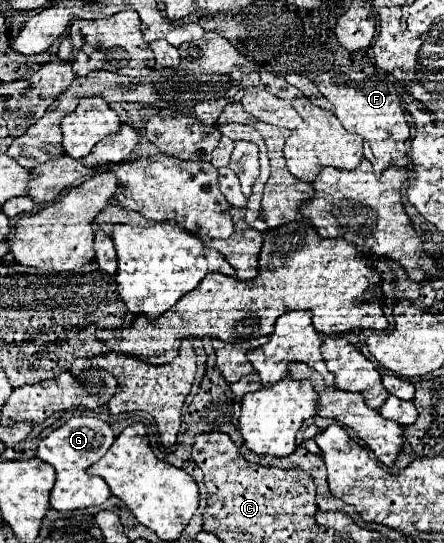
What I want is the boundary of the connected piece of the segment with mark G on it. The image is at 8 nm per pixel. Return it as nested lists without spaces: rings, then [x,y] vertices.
[[[71,417],[61,427],[53,429],[45,439],[39,441],[37,457],[45,463],[53,465],[57,471],[55,485],[51,489],[51,507],[57,511],[73,511],[73,509],[85,509],[85,507],[99,507],[107,501],[111,495],[109,487],[101,477],[91,477],[85,473],[89,465],[99,461],[109,445],[113,443],[115,435],[111,427],[95,417]]]

